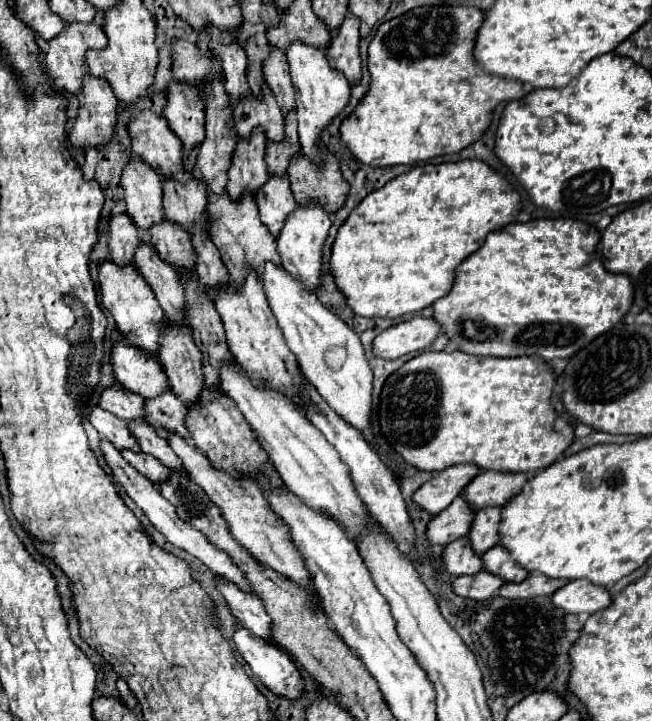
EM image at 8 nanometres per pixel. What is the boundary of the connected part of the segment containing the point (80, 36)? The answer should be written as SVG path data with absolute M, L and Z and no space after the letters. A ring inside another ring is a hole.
M67 24L63 34L59 34L59 38L53 38L49 42L49 52L45 56L55 88L71 92L71 94L81 94L83 74L85 74L85 64L87 64L85 54L87 50L103 50L105 46L107 46L107 36L95 24Z

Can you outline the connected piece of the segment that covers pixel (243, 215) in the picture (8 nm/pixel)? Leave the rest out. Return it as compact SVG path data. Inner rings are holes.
M209 192L207 210L211 214L211 240L219 248L221 260L227 266L231 280L237 286L243 286L249 272L255 272L257 278L261 278L265 262L273 262L275 266L281 266L275 238L269 234L267 226L263 226L263 222L259 220L259 210L251 194L247 194L241 202L233 202L227 194L215 198L215 194Z

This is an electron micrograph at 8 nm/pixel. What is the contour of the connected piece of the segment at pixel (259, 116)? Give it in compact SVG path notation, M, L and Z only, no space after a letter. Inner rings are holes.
M263 84L263 100L257 100L255 96L249 96L235 104L233 110L233 122L235 132L241 140L249 140L253 128L263 128L267 140L271 142L283 142L283 114L279 110L279 104L267 84Z

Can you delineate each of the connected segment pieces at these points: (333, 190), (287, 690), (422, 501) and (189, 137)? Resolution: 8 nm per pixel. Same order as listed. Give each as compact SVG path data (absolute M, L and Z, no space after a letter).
M323 150L321 170L307 156L297 154L289 166L289 182L297 204L317 202L327 214L337 212L349 194L349 184L341 176L339 162L327 150Z
M239 626L235 630L233 642L245 662L251 666L253 674L269 688L269 692L287 700L297 700L303 694L305 680L287 652L251 636L249 630Z
M459 464L439 472L433 480L423 484L413 500L427 512L439 514L445 510L461 492L463 488L479 474L479 466L475 464Z
M173 82L169 86L165 118L169 122L169 128L177 134L177 138L183 142L185 148L189 148L189 150L197 148L205 140L205 104L195 88L179 86L179 82Z

